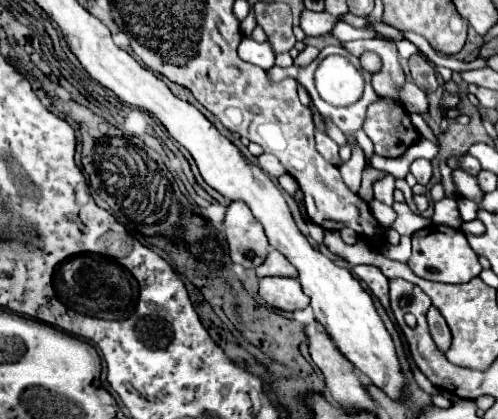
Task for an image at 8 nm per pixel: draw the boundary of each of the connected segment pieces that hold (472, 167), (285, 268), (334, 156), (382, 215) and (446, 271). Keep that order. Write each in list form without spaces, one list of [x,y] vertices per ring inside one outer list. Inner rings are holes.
[[[466,154],[460,163],[460,169],[464,170],[470,175],[477,176],[481,171],[481,165],[476,158]]]
[[[270,250],[264,264],[260,264],[256,268],[256,274],[260,278],[262,276],[290,276],[290,278],[296,278],[296,268],[284,258],[284,254],[280,254],[278,250]]]
[[[316,128],[314,134],[316,134],[316,150],[318,150],[330,164],[340,166],[342,160],[340,160],[340,156],[338,156],[338,144],[336,144],[324,130],[320,130],[320,128]]]
[[[372,200],[370,202],[370,210],[376,216],[376,220],[380,220],[384,226],[388,226],[396,218],[396,212],[390,206],[386,206],[386,204],[378,202],[378,200]]]
[[[430,224],[414,234],[412,256],[410,256],[408,264],[420,278],[434,280],[434,282],[446,282],[446,284],[468,282],[482,272],[478,256],[470,248],[464,232],[450,228],[450,226],[438,226],[438,224]]]

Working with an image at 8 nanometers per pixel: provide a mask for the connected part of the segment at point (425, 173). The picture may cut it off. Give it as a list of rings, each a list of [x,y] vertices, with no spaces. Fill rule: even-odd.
[[[416,158],[410,164],[410,172],[416,176],[418,184],[424,184],[426,186],[430,182],[430,178],[432,178],[432,164],[426,158]]]

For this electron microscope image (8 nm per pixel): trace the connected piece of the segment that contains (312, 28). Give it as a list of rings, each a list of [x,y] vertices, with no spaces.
[[[305,9],[300,16],[300,27],[306,36],[320,36],[324,32],[330,32],[338,20],[338,16],[330,16],[327,12],[312,12]]]

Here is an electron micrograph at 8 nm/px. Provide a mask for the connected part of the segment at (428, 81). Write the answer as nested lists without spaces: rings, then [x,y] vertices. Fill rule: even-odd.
[[[412,56],[410,58],[410,74],[412,80],[424,90],[424,92],[434,92],[438,88],[438,78],[436,72],[432,70],[432,66],[422,60],[420,56]]]

